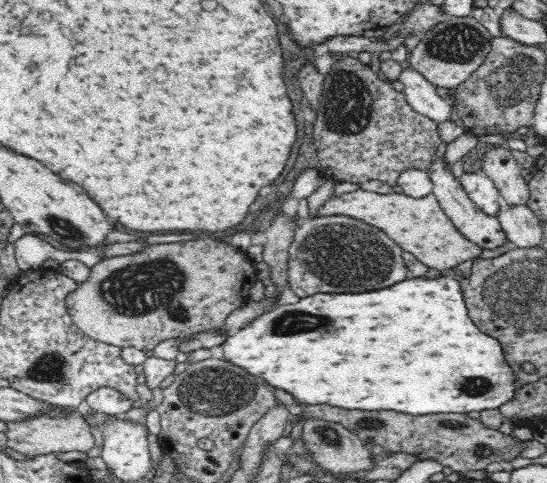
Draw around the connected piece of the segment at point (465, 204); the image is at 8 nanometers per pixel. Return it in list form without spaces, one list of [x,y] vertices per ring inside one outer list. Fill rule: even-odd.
[[[443,151],[432,158],[429,168],[425,171],[431,179],[432,193],[438,200],[441,209],[463,236],[469,238],[469,241],[480,245],[483,249],[495,249],[495,247],[503,245],[506,234],[503,232],[499,221],[495,216],[486,215],[486,213],[483,213],[473,204],[469,195],[463,190],[458,177],[454,176],[451,166],[447,164],[447,159],[445,159]]]

